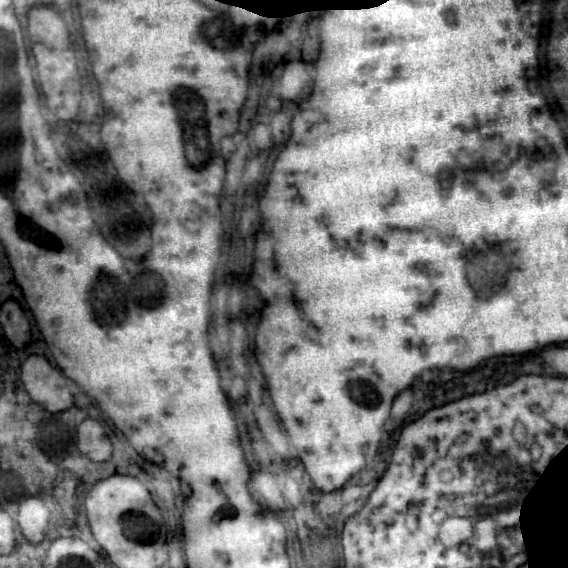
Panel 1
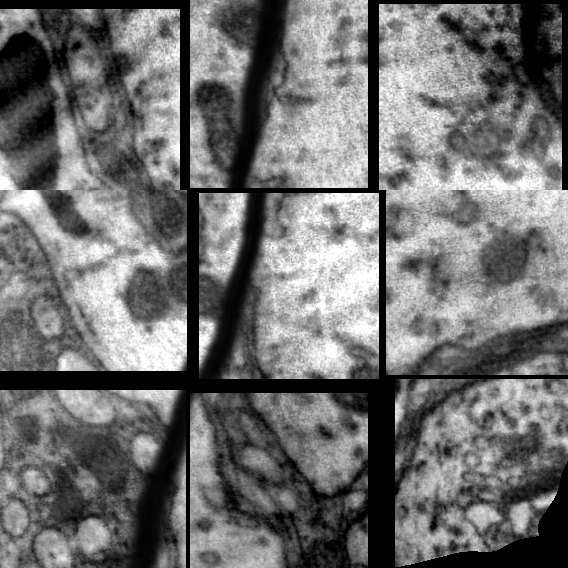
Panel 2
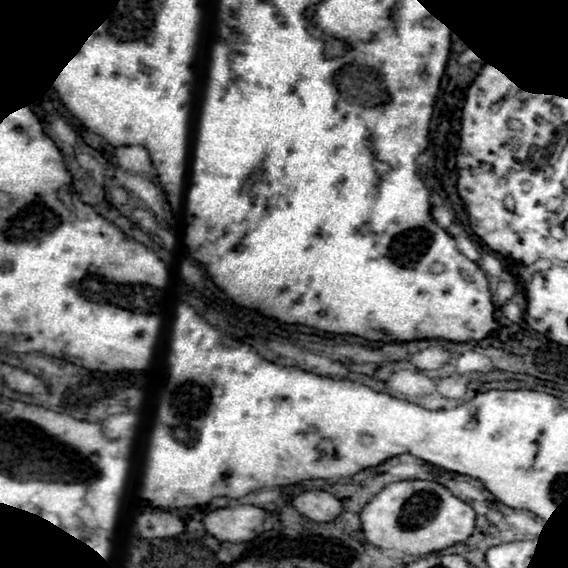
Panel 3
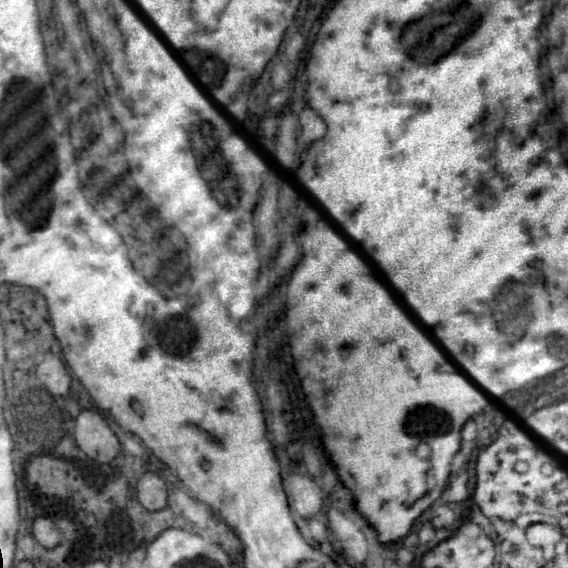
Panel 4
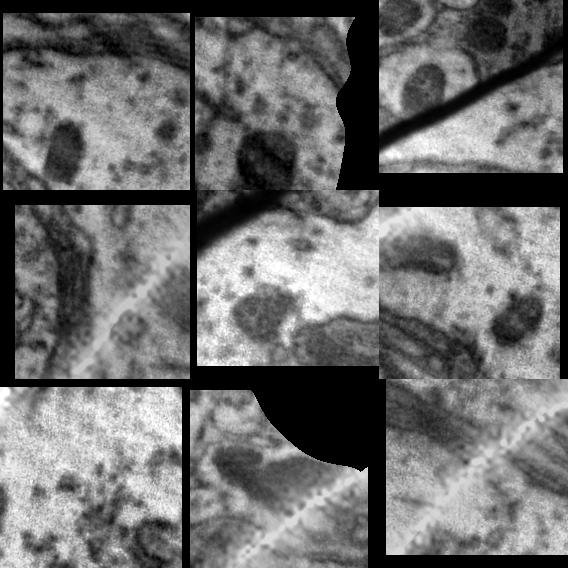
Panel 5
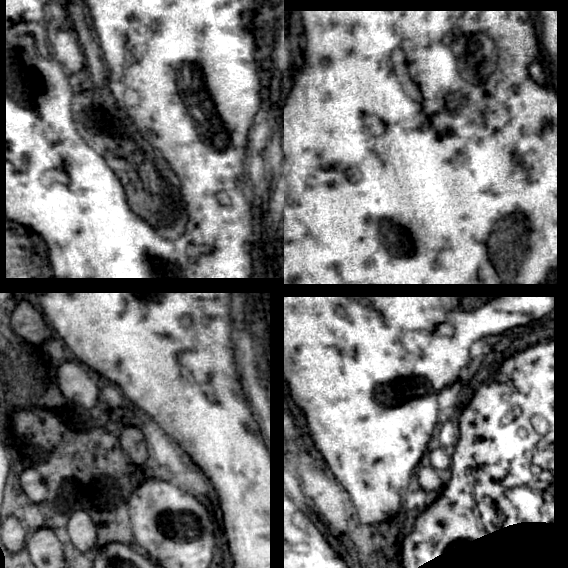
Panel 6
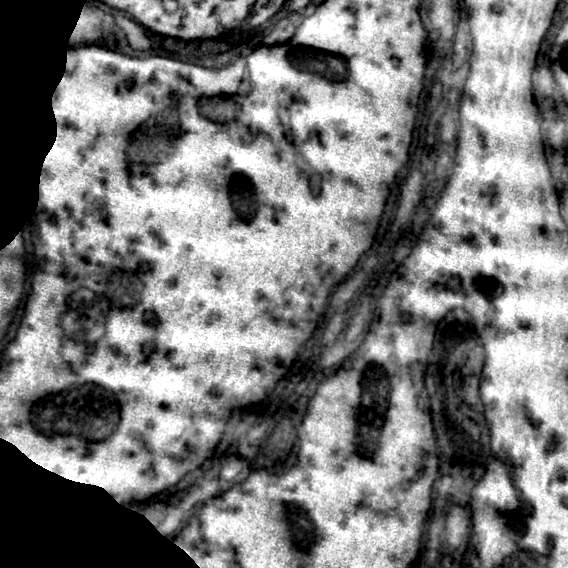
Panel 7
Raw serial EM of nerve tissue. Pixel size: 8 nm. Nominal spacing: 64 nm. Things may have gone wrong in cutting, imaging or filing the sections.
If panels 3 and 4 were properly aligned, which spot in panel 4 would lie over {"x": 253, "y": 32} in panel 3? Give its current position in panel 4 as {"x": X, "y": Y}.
{"x": 503, "y": 202}

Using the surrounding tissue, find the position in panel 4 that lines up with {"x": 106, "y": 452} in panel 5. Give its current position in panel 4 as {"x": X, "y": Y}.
{"x": 416, "y": 209}

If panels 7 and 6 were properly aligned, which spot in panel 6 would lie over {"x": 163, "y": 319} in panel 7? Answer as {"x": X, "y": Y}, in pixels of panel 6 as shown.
{"x": 407, "y": 95}

